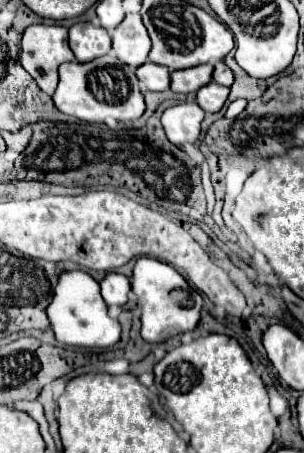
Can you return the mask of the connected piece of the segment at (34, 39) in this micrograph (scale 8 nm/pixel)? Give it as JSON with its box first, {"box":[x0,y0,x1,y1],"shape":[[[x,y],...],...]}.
{"box":[21,26,75,94],"shape":[[[29,26],[23,34],[21,66],[31,74],[37,86],[53,94],[57,88],[57,68],[63,62],[75,60],[69,42],[67,28],[63,26]]]}

